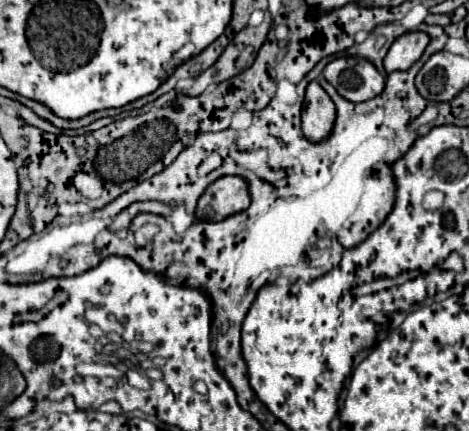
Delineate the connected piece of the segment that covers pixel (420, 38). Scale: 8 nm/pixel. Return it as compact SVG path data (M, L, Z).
M406 32L400 38L396 38L384 58L386 72L408 70L424 54L428 42L430 36L424 32Z

